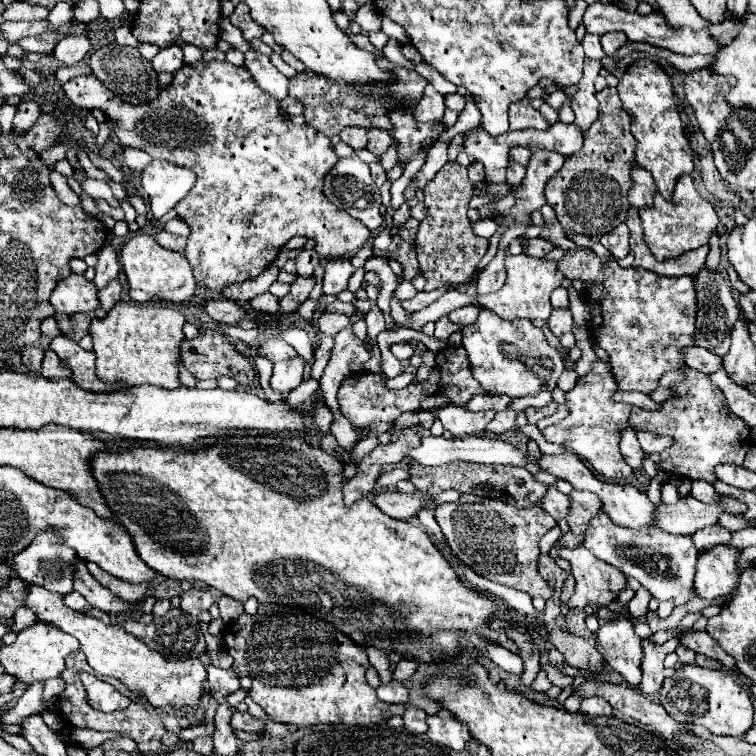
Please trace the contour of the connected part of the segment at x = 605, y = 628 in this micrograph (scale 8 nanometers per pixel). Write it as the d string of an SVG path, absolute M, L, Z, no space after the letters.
M626 614L600 626L596 632L596 648L602 658L632 686L638 688L642 680L642 640L634 634L632 622Z

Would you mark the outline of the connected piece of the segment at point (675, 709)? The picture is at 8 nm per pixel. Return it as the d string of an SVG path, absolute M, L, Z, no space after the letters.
M696 664L678 666L676 672L662 684L660 704L676 722L702 724L712 734L738 738L752 726L752 698L726 670L708 670Z

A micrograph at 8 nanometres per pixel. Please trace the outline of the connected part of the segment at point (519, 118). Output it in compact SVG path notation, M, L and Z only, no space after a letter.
M528 98L510 104L508 114L510 114L510 130L526 130L526 128L546 130L550 126L546 118L542 118L542 114L536 108L532 108Z

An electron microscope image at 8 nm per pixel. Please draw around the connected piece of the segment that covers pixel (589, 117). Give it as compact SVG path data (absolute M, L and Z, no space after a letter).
M584 60L584 74L582 80L576 86L564 88L568 96L572 96L572 110L576 114L574 124L586 132L590 124L598 118L598 100L594 96L594 78L600 72L600 62L598 60Z

